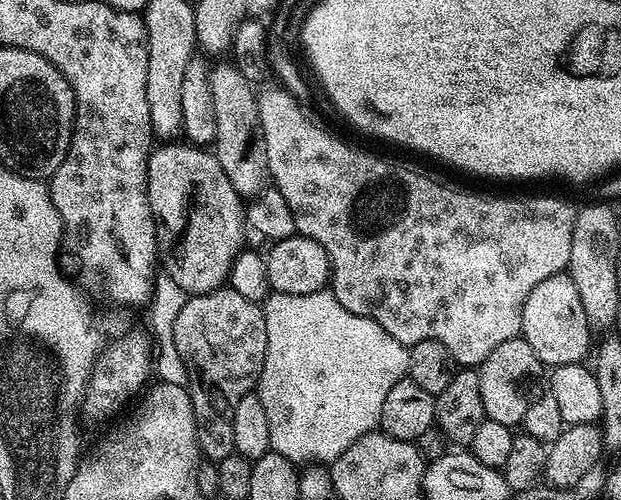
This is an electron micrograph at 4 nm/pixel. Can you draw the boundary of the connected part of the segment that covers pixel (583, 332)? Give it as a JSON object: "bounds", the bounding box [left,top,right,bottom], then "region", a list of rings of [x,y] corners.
{"bounds":[521,273,593,367],"region":[[[558,273],[549,279],[545,279],[541,283],[537,283],[537,287],[533,287],[533,291],[529,291],[529,299],[525,299],[525,307],[523,308],[523,328],[521,336],[529,343],[529,347],[533,347],[533,351],[537,351],[537,359],[543,362],[544,366],[554,367],[557,365],[577,365],[584,360],[583,356],[590,354],[593,349],[593,341],[591,345],[591,333],[593,334],[592,326],[587,323],[585,315],[585,307],[581,307],[581,295],[577,295],[577,287],[573,287],[573,279],[566,273]]]}

